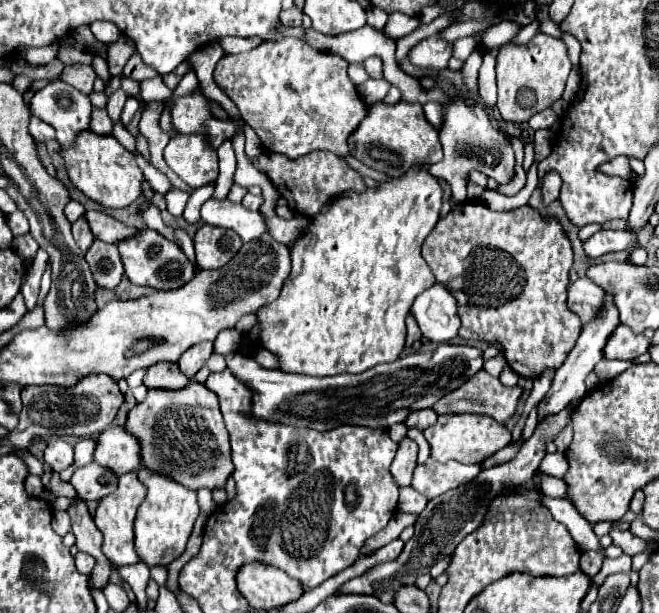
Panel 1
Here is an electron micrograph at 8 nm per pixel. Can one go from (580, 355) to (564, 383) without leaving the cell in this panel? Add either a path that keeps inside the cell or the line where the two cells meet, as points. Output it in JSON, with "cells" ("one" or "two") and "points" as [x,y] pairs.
{"cells":"one","points":[[566,384]]}

